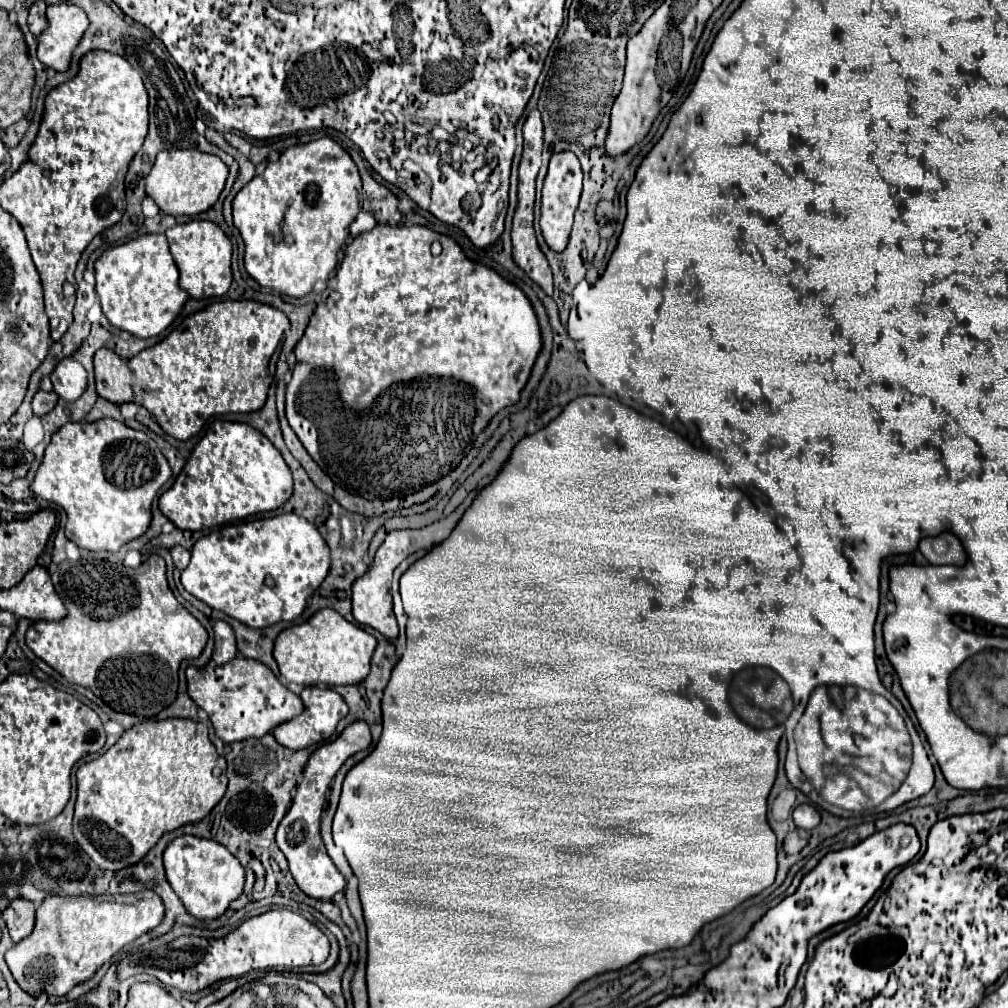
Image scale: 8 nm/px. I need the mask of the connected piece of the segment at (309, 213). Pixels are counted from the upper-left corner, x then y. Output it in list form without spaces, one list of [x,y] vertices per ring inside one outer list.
[[[320,138],[320,140],[314,140],[314,142],[308,142],[308,144],[298,144],[298,146],[292,146],[288,150],[282,152],[280,160],[278,162],[270,162],[264,170],[262,176],[256,176],[252,182],[248,182],[234,198],[232,202],[232,208],[234,208],[234,226],[238,228],[242,240],[244,240],[244,266],[246,266],[246,272],[264,288],[272,288],[276,290],[278,294],[286,294],[286,296],[294,296],[294,298],[302,298],[306,294],[312,292],[314,284],[316,282],[326,282],[332,274],[334,274],[334,268],[338,264],[338,252],[340,248],[344,246],[346,238],[348,238],[348,226],[350,222],[358,216],[358,212],[362,210],[362,182],[360,182],[360,174],[358,174],[358,168],[354,164],[354,160],[348,156],[348,152],[344,152],[334,140],[330,138]]]

